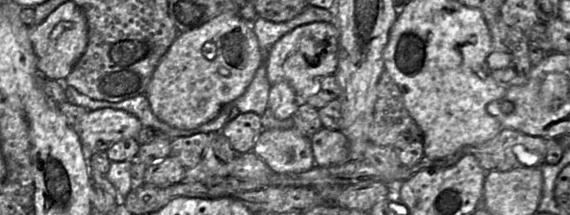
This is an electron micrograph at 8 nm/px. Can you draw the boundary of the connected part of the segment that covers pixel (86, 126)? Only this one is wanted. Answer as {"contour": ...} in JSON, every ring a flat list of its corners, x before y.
{"contour":[[102,108,89,111,78,123,72,125,72,128,79,136,88,174,102,190,116,199,116,188,106,174,92,167,91,157,99,151,106,151,123,139,136,140,143,125,136,116,124,110]]}

